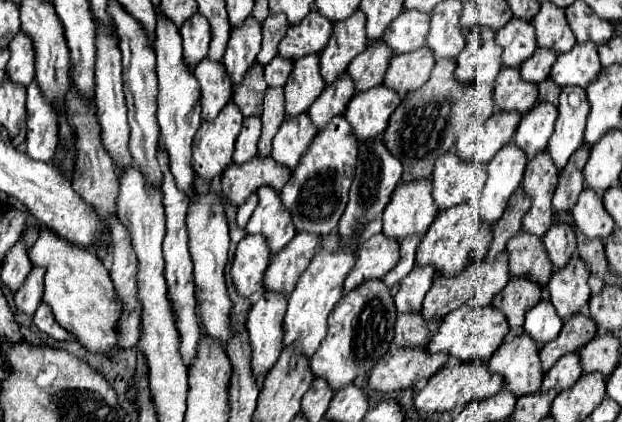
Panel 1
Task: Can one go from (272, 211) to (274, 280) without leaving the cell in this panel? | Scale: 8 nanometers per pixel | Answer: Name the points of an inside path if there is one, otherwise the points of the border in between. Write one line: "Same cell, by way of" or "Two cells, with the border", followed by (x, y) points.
Two cells, with the border (272, 254), (277, 253), (277, 251), (283, 250), (291, 242), (291, 239), (293, 239), (293, 237), (296, 235), (296, 232)

